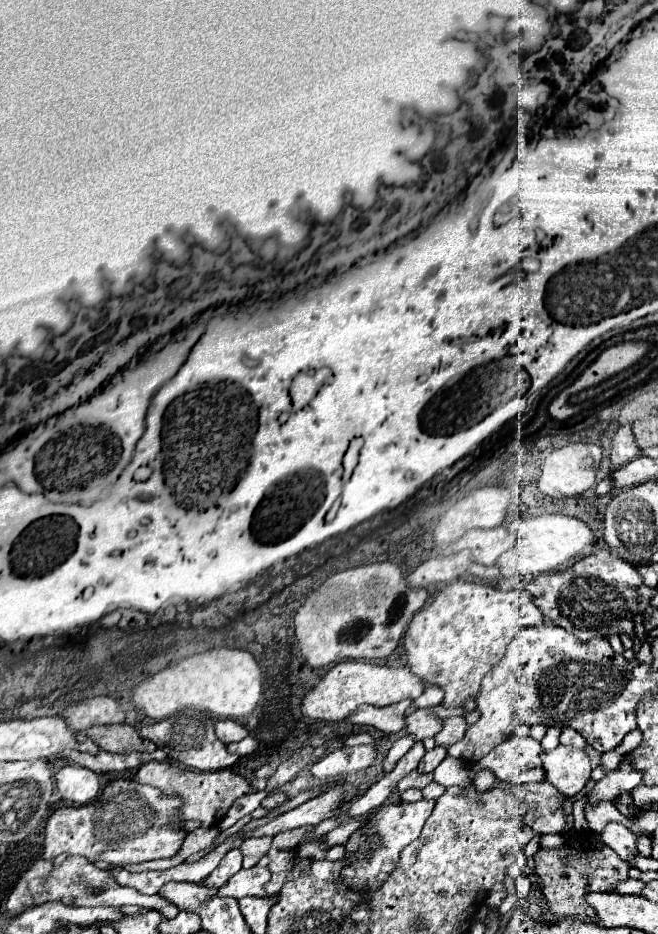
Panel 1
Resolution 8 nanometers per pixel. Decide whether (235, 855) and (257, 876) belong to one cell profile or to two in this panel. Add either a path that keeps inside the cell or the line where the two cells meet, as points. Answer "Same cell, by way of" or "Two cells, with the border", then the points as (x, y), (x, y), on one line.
Two cells, with the border (218, 889), (221, 886), (223, 886), (223, 884), (226, 884), (227, 880), (229, 880), (231, 876), (234, 876), (242, 867)

